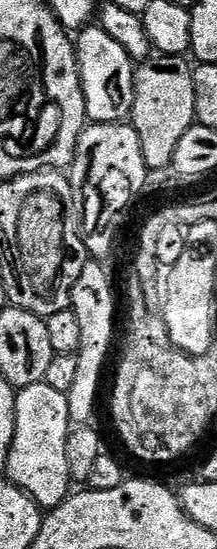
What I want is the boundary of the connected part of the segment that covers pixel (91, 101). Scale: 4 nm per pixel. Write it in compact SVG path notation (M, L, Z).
M98 24L87 26L77 35L76 53L87 119L91 123L127 121L134 103L134 71L136 69L130 53L120 44L116 44L116 40L112 40L112 36L108 36L108 32L104 32Z

